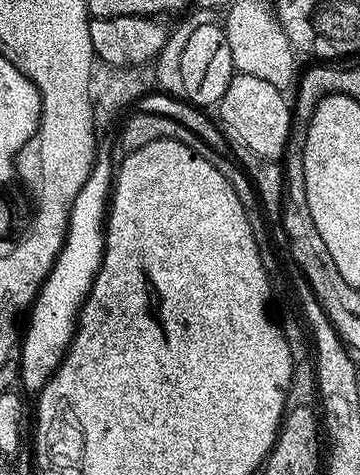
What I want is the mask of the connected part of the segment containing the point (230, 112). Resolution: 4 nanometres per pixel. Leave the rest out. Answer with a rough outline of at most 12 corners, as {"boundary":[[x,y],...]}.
{"boundary":[[236,73],[218,103],[231,141],[279,161],[293,120],[284,90]]}

